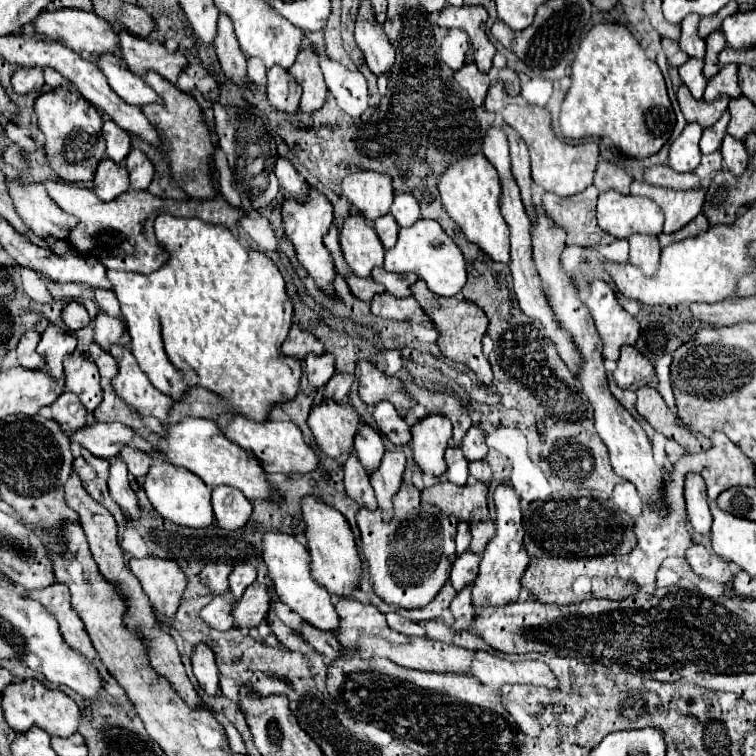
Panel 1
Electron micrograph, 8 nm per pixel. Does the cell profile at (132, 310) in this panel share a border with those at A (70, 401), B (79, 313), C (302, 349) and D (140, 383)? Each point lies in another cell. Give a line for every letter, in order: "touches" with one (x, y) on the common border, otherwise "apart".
A: apart
B: apart
C: touches (283, 342)
D: touches (147, 375)

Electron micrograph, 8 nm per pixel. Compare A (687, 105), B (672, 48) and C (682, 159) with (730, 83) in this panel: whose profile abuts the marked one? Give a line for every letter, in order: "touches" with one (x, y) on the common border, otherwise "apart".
A: touches (716, 97)
B: apart
C: apart

